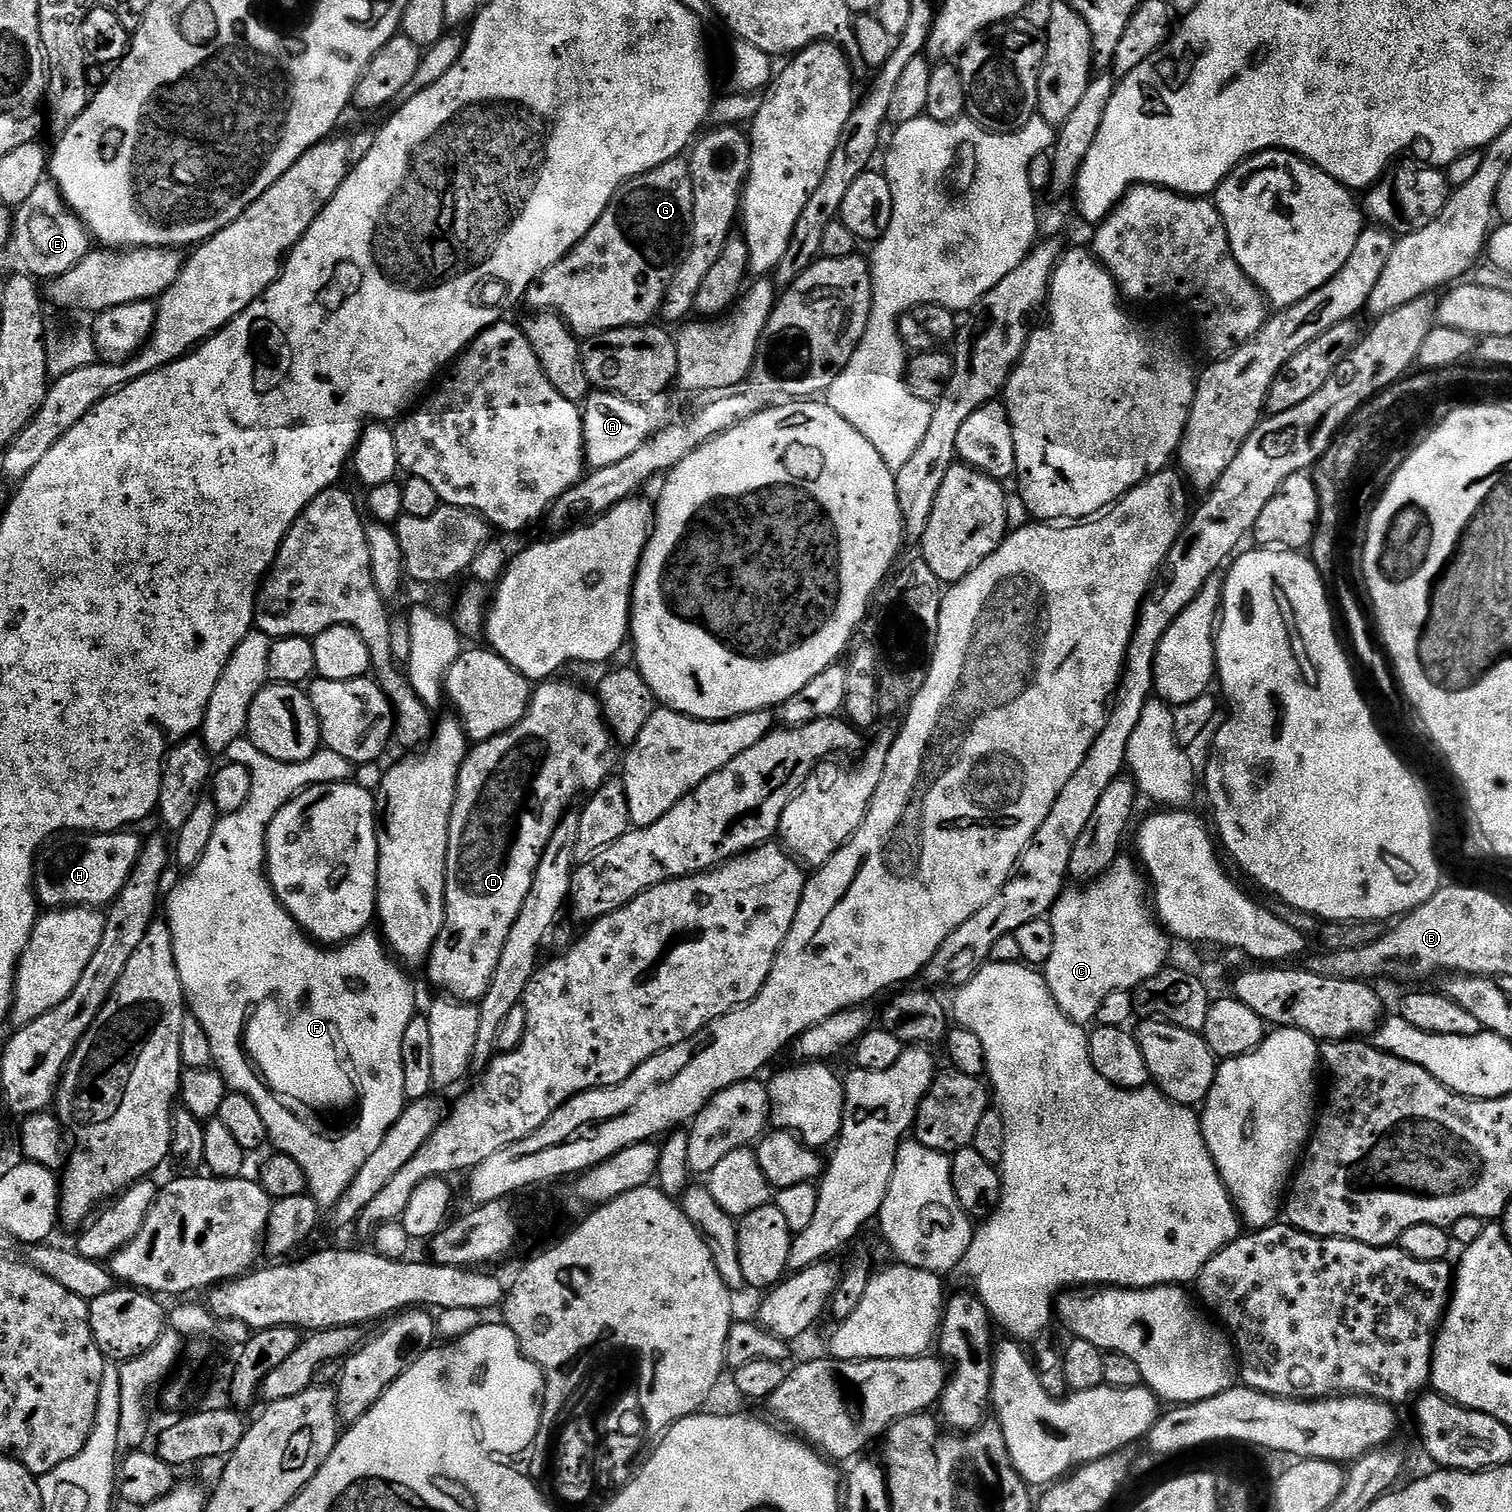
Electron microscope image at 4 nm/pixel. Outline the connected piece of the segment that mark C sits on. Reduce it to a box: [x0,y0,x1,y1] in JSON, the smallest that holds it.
[1042,854,1170,1026]

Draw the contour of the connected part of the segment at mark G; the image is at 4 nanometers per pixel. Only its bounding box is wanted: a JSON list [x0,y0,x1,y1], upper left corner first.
[526,158,694,338]

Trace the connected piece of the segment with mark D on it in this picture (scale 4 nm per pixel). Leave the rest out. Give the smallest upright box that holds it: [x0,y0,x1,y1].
[426,678,614,1002]

